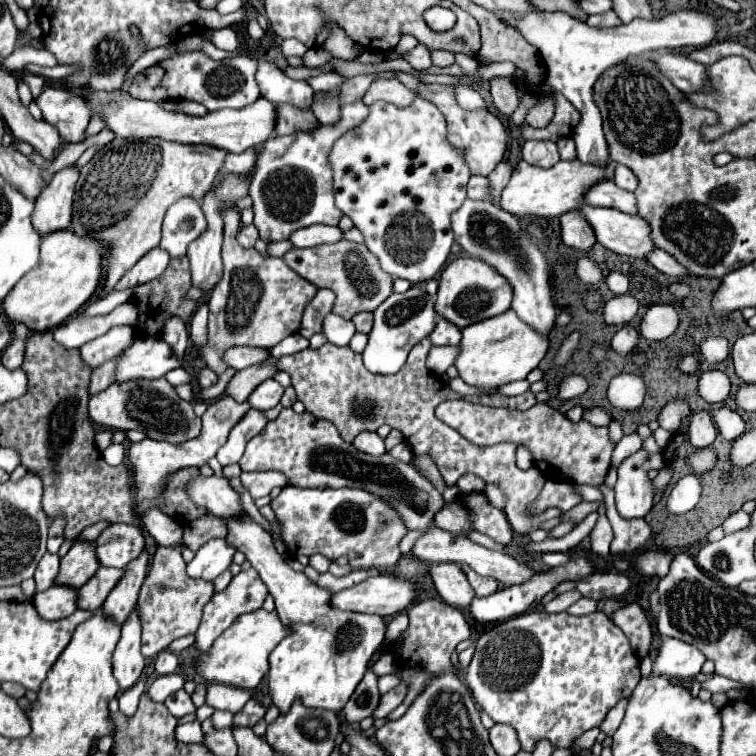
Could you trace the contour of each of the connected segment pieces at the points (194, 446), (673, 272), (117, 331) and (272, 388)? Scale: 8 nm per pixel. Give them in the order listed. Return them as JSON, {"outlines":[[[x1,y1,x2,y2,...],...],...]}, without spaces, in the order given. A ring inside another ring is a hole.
{"outlines":[[[219,397,217,401,213,401,207,411,203,413,203,431,201,437,185,441,181,445,171,445,167,441,153,441,153,439,143,439,139,443,133,443,127,451,127,461,129,467,133,469,135,477,135,489,137,489,137,501,143,499,153,499,157,497,163,489,165,489,165,481,167,475,183,469,183,467,201,467,203,463,207,463,211,457,215,457,215,453,219,451,219,447,227,441,227,435,231,431,231,427,249,411,247,403,237,403,231,397]],[[653,249,653,253,647,253,645,259,647,259,655,269,659,269,661,273,671,275,671,277,681,277,681,275,687,275,687,273,689,273,681,263,677,263,677,261,675,261,669,253,665,253,663,249]],[[113,327,109,333,85,343,79,347,81,363,89,365,91,369,101,367,105,361,119,355,125,347,129,347,135,341,135,333,129,327]],[[267,379,267,381,263,381,261,385,255,387,255,391,249,395,247,401,253,409,267,411,267,409,275,407,281,401,283,393,285,393,285,389,275,379]]]}

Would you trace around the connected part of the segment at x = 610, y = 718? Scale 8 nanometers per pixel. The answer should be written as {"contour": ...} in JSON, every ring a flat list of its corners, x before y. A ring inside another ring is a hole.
{"contour":[[629,698,621,699,614,708,612,708,606,715,604,721,600,725,600,730,607,736,613,736,618,729,628,704]]}

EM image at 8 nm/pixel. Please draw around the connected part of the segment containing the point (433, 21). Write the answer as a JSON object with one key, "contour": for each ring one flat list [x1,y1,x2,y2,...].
{"contour":[[431,7,425,11,425,23,435,31,449,31,455,27,455,13,443,7]]}

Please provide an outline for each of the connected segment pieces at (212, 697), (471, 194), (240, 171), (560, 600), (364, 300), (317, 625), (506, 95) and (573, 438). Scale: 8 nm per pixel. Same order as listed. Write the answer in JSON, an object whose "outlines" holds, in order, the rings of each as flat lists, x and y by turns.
{"outlines":[[[221,683,207,685,205,703,215,709,237,713,249,699,251,699,251,693,245,689,237,689,237,687,229,687,229,685,221,685]],[[473,175,473,177,469,179,469,185,467,185,467,197,469,197,469,199,475,199,475,201,493,201,491,191,493,191,493,189,491,189,487,177,477,177,477,175]],[[249,149,249,151,239,153,239,155,229,153,227,159,225,159,225,171,235,173,235,175,247,175,247,173,251,173,253,167,255,167,255,151,257,149]],[[563,593,563,595,557,595,555,599,551,599,543,609,547,613,557,613,557,611,567,611,571,607,571,603,579,601,583,595,581,593]],[[341,239,331,245,289,249,283,259,293,271,297,271,303,279,313,283,315,287,331,289,337,297,333,313,341,315,343,319,351,319,353,315,363,311,373,313,393,293,393,277,379,267,377,257,363,243]],[[247,513,223,521,229,529,227,541,237,551,243,551,253,569,257,569,275,599,275,609,281,621,293,629,293,633,269,655,269,689,273,703,281,713,285,713,295,699,301,699,303,705,309,707,329,711,343,709,353,689,363,679,369,657,385,641,385,621,379,615,333,609,333,605,329,605,333,591,321,589,319,585,313,585,305,573,293,571,275,551,271,535]],[[511,77,491,79,491,97,493,97,493,105,497,107,497,111,505,115,507,119,513,115,513,111,519,105,519,97,515,93,515,81]],[[455,399,441,403,435,415,475,445,495,445,501,441,513,441,517,445,521,443,529,447,535,465,547,479,553,481,571,481,597,487,599,483,603,483,611,467,611,453,615,449,615,443,611,441,607,427,595,427,585,419,573,423,565,413,555,411,545,403,537,403,527,411,513,411,501,407,473,405,463,399]]]}

